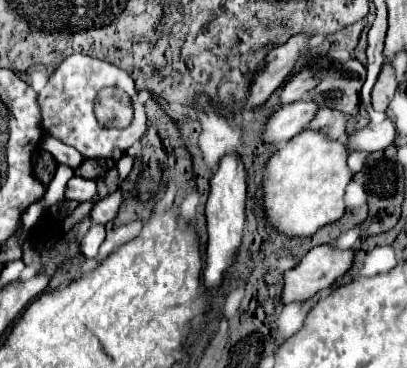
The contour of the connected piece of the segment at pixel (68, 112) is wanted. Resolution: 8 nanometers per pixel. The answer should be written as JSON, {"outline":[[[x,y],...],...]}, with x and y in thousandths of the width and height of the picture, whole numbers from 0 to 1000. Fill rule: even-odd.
{"outline":[[[182,144],[182,149],[162,155],[133,188],[133,198],[118,215],[118,231],[93,253],[93,285],[98,285],[108,361],[192,405],[216,432],[270,432],[280,405],[310,410],[359,361],[359,302],[334,274],[334,242],[329,242],[324,209],[265,166],[216,155],[201,144]],[[265,231],[305,242],[329,269],[329,329],[310,351],[246,345],[231,318],[231,302],[226,302],[231,264],[251,236],[265,236]]]}

